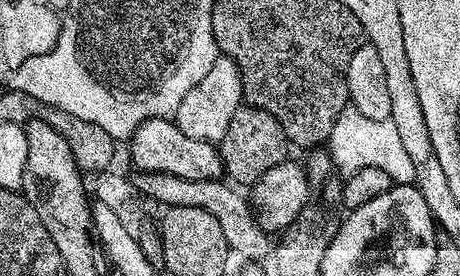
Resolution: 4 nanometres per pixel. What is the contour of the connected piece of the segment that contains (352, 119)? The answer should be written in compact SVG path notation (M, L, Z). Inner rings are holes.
M347 106L340 118L336 118L336 126L332 126L328 151L330 161L339 173L342 172L343 177L356 174L356 170L364 170L364 166L376 166L377 169L384 170L384 174L388 174L394 184L414 184L412 158L408 158L404 146L400 143L400 133L389 119L364 118L360 110Z

